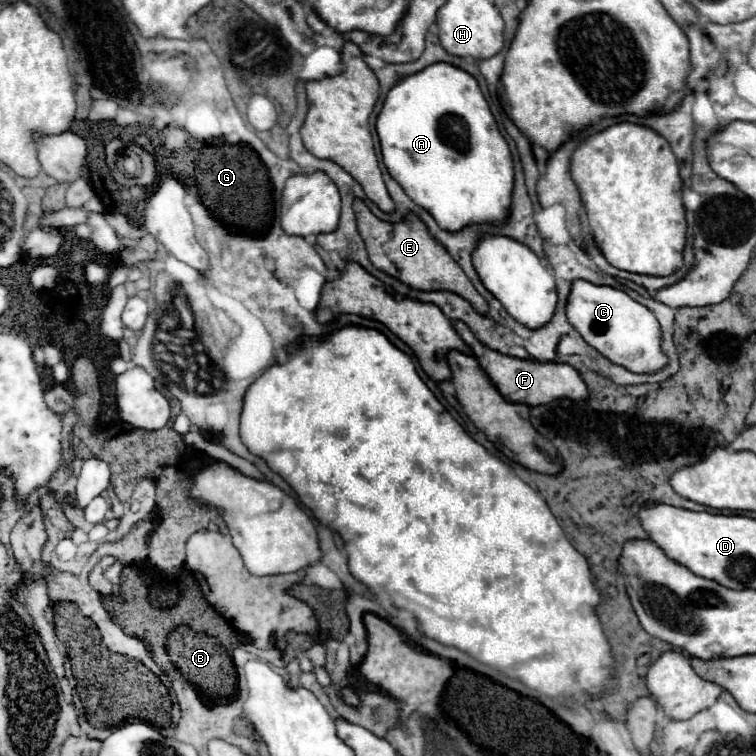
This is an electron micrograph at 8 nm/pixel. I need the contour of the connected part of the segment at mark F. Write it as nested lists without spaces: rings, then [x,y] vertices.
[[[453,321],[453,327],[457,335],[465,341],[465,345],[473,351],[475,359],[479,361],[481,369],[487,373],[491,383],[497,387],[497,391],[507,399],[515,403],[525,403],[525,405],[543,405],[553,399],[569,397],[569,399],[585,399],[587,397],[587,387],[579,375],[577,369],[573,369],[567,363],[553,363],[553,361],[535,361],[535,359],[517,359],[509,357],[503,353],[497,353],[485,345],[481,345],[471,329],[463,321]]]

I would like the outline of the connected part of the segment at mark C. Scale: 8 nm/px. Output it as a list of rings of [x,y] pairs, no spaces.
[[[577,279],[571,285],[565,313],[575,331],[615,365],[621,365],[633,373],[649,373],[661,369],[667,363],[667,357],[659,347],[661,329],[655,315],[621,289]]]

